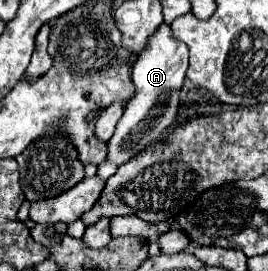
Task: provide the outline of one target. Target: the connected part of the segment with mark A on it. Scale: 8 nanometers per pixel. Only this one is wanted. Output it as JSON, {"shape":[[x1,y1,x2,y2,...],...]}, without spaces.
{"shape":[[162,23,160,29,156,29,156,33,152,35,152,41,148,41,148,49,144,49,144,53,140,53,134,63,132,79,136,85,136,95,126,103,124,115,118,121,112,139,108,141,108,161,98,167,98,175,104,181,116,173,118,165,130,161,136,153,146,149,148,143,160,141,162,133,174,125,186,69,188,47,172,37,172,29,168,23]]}

